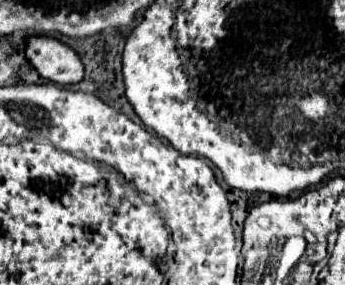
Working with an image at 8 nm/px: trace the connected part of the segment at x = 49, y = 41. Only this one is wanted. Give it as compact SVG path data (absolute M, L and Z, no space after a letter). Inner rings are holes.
M27 37L25 57L37 73L57 85L73 85L83 79L79 55L55 37Z

